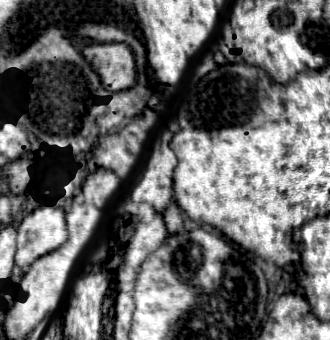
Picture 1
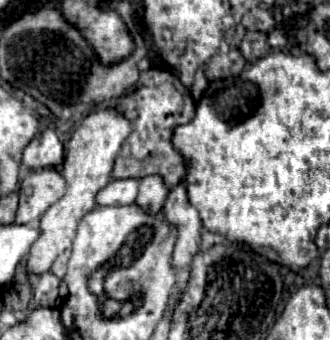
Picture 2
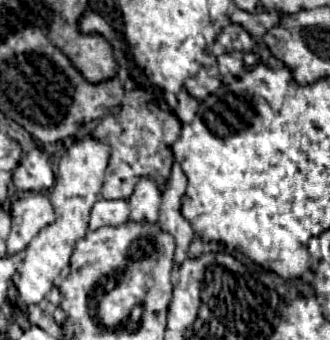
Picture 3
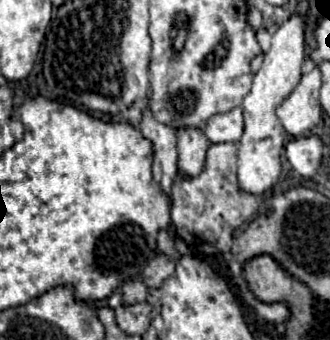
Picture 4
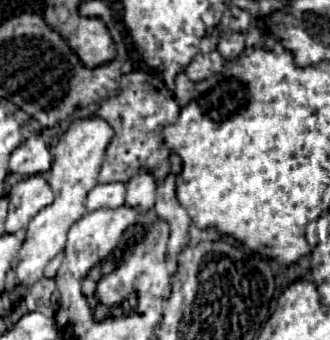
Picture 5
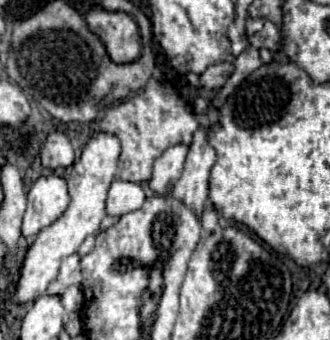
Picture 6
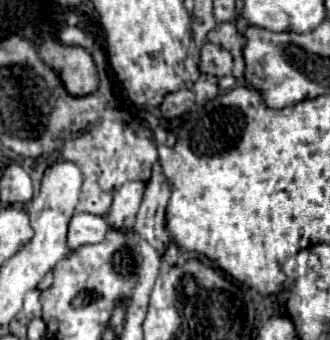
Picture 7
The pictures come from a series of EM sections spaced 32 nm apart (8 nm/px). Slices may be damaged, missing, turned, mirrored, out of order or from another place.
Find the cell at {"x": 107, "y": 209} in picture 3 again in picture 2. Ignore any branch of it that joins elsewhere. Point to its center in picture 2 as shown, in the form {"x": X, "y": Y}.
{"x": 118, "y": 193}

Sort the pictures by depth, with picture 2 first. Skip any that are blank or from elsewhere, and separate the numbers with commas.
2, 5, 3, 4, 7, 6, 1

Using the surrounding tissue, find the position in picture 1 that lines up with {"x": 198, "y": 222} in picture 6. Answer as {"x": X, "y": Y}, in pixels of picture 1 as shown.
{"x": 159, "y": 225}

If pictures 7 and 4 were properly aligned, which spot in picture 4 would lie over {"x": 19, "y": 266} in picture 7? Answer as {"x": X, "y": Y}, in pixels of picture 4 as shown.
{"x": 282, "y": 76}

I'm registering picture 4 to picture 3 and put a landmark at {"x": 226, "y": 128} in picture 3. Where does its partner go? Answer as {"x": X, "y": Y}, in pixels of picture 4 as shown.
{"x": 124, "y": 232}

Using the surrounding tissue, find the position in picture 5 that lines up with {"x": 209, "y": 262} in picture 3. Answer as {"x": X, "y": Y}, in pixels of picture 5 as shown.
{"x": 206, "y": 246}

